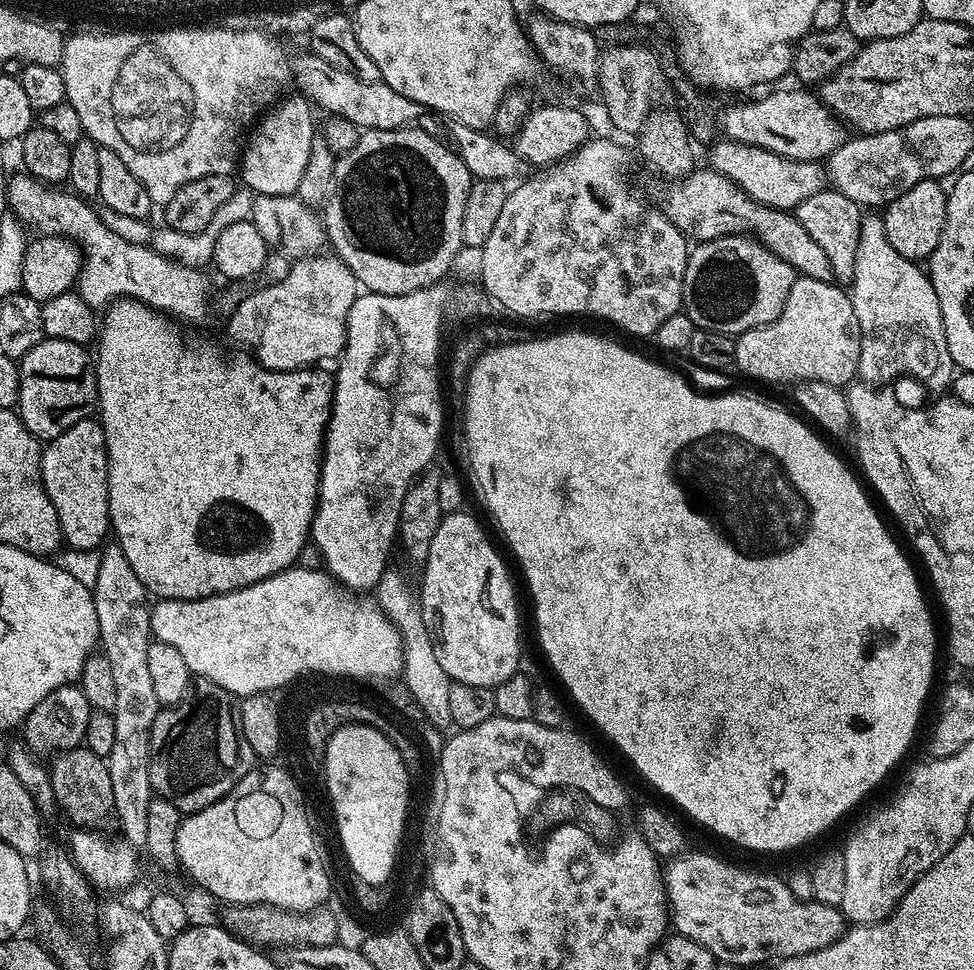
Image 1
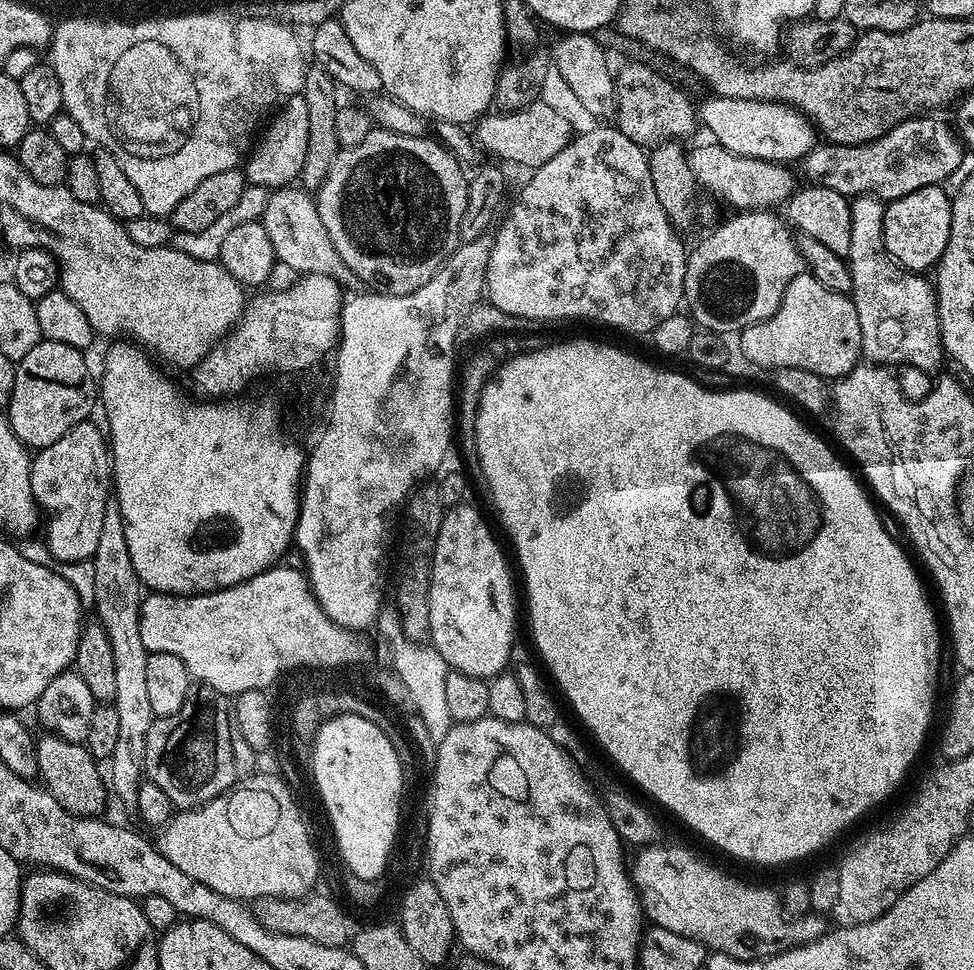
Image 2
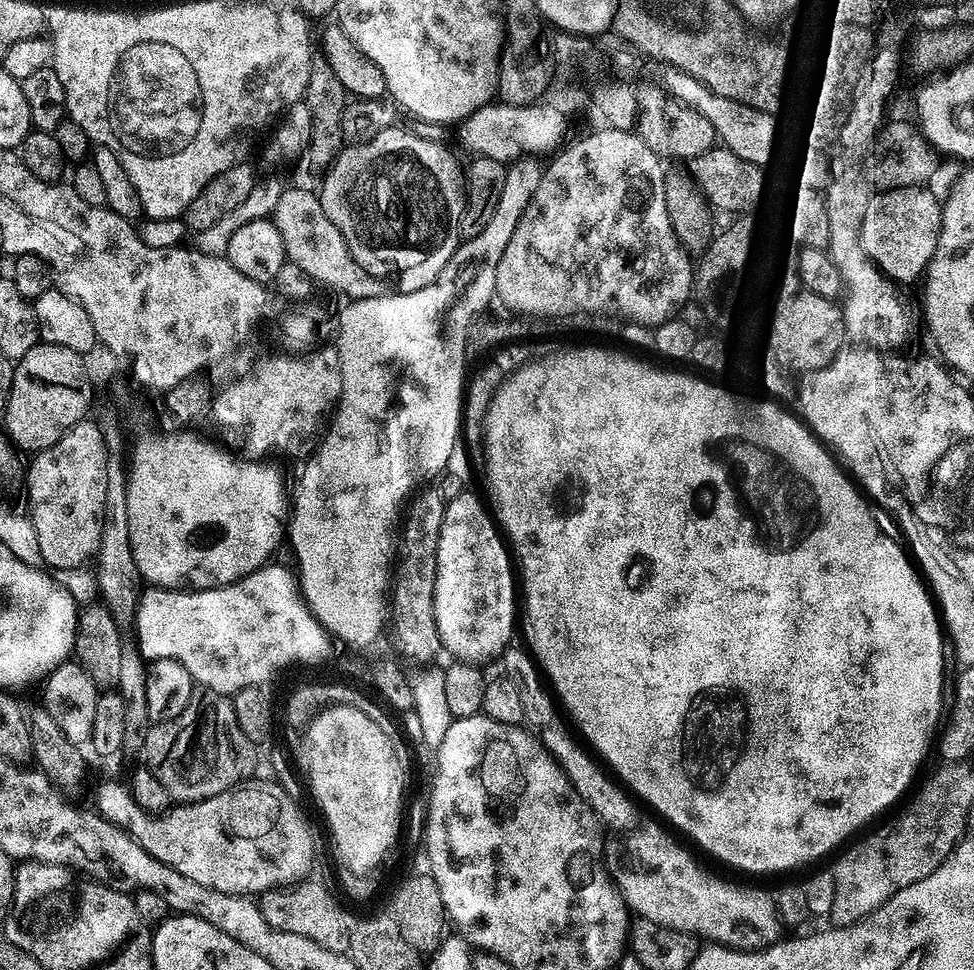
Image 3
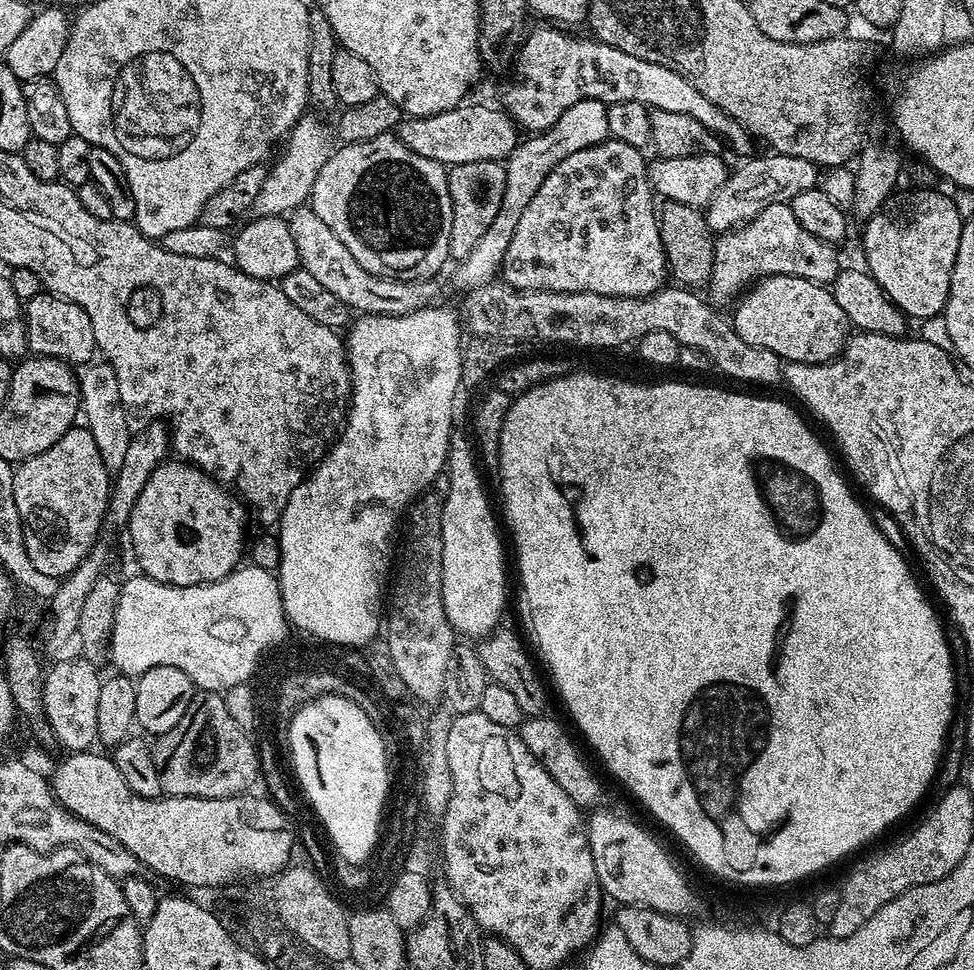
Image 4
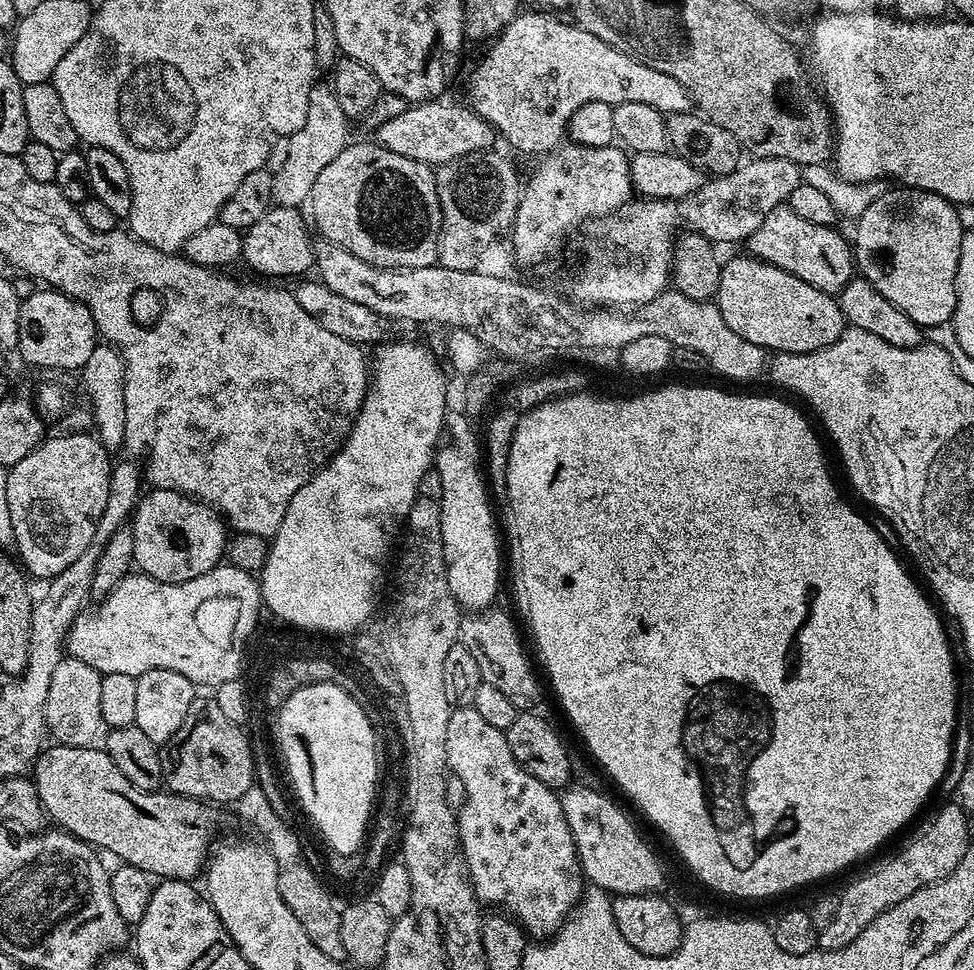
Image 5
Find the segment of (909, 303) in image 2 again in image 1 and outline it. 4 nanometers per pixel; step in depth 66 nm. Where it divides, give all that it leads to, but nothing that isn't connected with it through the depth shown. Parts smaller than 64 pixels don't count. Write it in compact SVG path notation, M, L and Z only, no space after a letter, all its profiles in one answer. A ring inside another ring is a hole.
M861 215L850 295L860 327L859 375L865 381L888 382L884 380L913 376L936 392L932 394L949 391L954 365L950 346L946 346L938 294L934 294L927 271L917 261L898 254L898 250L890 246L883 215Z

